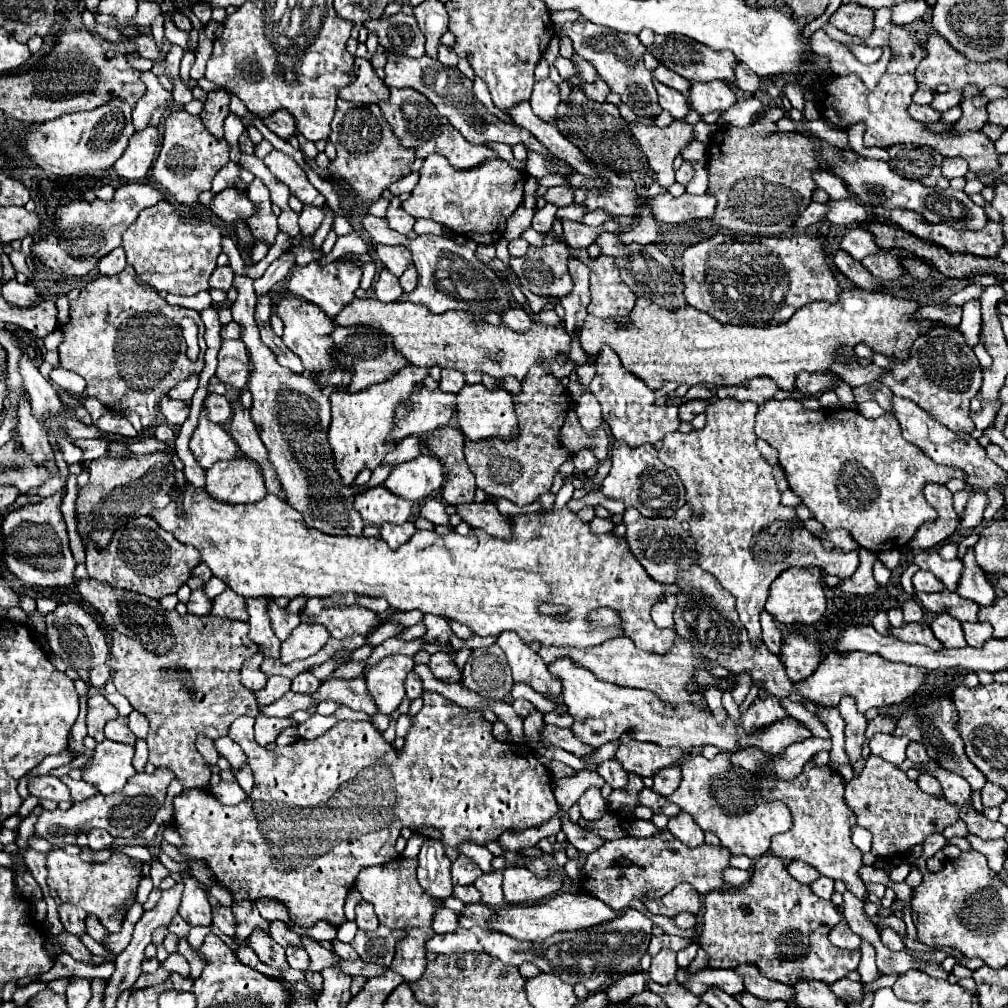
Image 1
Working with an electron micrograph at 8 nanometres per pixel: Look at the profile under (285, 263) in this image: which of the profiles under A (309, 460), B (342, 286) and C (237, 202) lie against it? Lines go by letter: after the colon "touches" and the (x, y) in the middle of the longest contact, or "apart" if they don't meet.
A: touches (255, 289)
B: touches (290, 272)
C: apart

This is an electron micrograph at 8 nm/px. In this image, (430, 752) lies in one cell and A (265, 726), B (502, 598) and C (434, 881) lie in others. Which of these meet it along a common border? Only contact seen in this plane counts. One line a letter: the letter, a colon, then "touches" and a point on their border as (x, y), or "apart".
A: touches (254, 734)
B: apart
C: touches (444, 852)

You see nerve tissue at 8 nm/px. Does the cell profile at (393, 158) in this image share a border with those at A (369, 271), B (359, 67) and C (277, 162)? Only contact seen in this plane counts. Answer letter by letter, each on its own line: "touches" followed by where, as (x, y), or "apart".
A: apart
B: touches (357, 104)
C: apart

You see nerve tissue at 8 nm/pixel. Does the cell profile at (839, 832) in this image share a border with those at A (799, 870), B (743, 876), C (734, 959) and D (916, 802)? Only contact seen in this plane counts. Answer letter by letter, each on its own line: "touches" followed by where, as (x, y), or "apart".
A: touches (808, 863)
B: apart
C: touches (777, 857)
D: touches (849, 805)

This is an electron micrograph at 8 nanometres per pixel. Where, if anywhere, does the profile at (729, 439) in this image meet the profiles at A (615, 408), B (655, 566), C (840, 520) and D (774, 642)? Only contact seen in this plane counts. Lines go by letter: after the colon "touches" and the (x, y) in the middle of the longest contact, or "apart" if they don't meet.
A: touches (669, 433)
B: touches (696, 545)
C: touches (753, 423)
D: touches (760, 625)

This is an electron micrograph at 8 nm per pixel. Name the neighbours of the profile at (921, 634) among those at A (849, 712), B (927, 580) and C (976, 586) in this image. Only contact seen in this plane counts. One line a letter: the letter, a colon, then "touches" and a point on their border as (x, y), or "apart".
A: apart
B: apart
C: apart

